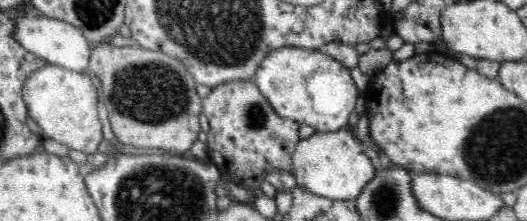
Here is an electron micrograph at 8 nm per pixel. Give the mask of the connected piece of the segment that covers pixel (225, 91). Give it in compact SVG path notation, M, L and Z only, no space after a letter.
M252 79L230 80L214 86L201 102L203 113L210 125L207 133L207 160L217 165L223 178L228 177L245 189L260 189L260 185L264 183L264 175L268 171L291 170L292 153L301 140L298 138L298 123L278 115Z

